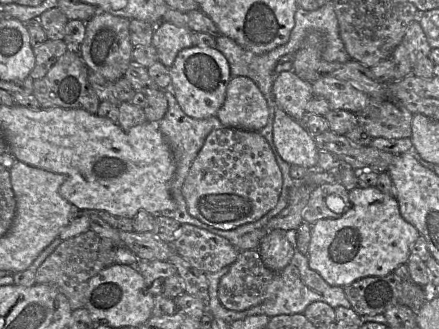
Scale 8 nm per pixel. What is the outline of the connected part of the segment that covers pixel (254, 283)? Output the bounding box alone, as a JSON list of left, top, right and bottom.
[218,249,282,311]

